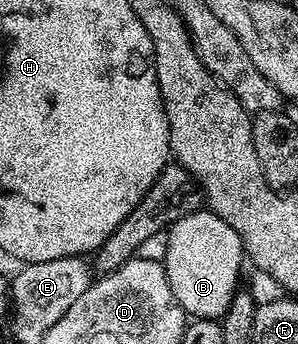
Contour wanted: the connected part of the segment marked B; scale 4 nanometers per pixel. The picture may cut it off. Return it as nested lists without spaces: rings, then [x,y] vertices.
[[[206,209],[189,213],[170,224],[166,235],[167,252],[161,255],[161,262],[167,270],[173,297],[177,297],[188,316],[222,320],[236,291],[241,287],[239,270],[245,264],[241,237],[233,229],[229,229],[229,225],[221,221],[221,217]]]

